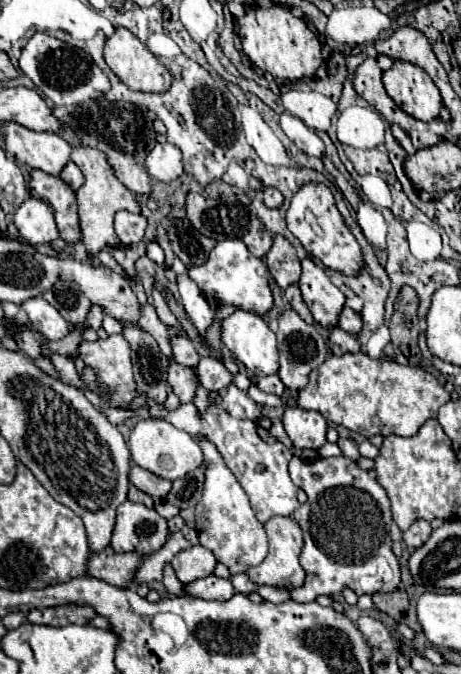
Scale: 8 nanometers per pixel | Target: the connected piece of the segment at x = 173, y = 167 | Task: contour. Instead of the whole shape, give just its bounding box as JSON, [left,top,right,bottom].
[145,142,183,182]

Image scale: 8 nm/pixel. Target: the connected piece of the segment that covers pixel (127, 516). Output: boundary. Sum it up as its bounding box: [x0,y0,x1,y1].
[111,502,171,558]

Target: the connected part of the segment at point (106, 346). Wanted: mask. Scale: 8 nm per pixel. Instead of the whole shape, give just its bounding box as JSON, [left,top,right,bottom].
[77,334,135,406]

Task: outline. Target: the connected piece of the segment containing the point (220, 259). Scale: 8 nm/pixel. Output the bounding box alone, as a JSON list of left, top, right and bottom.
[187,240,273,312]

